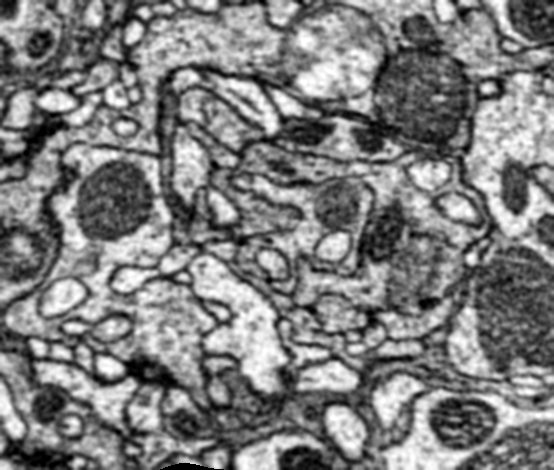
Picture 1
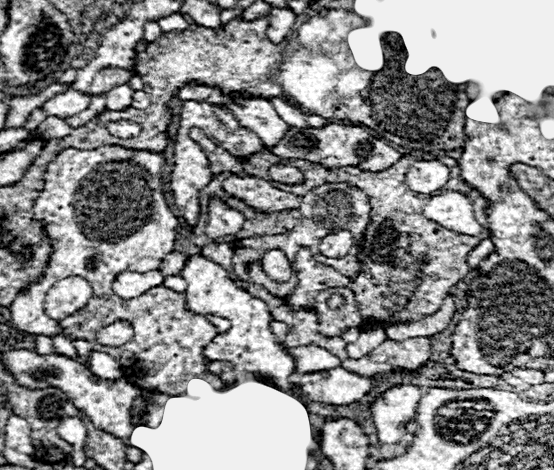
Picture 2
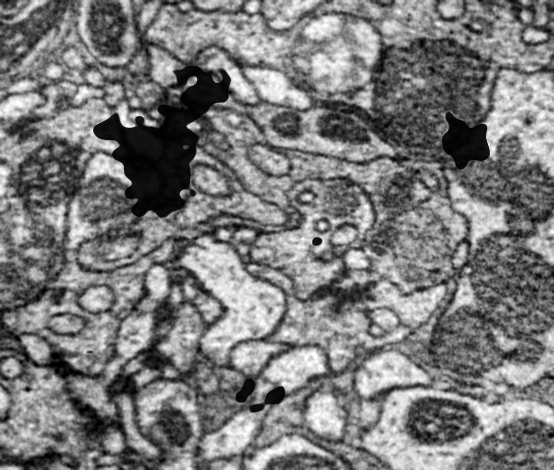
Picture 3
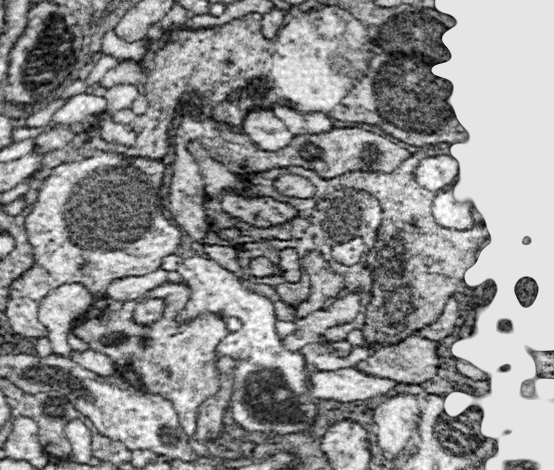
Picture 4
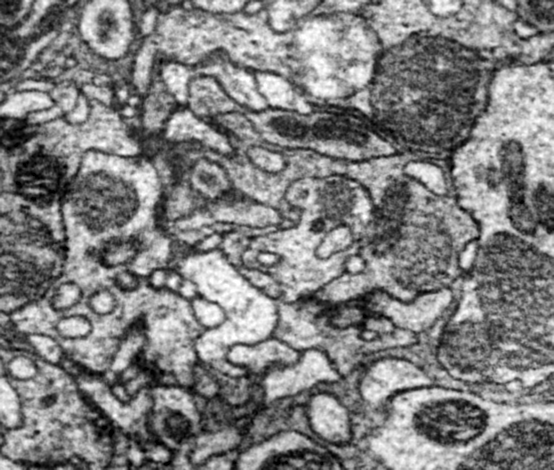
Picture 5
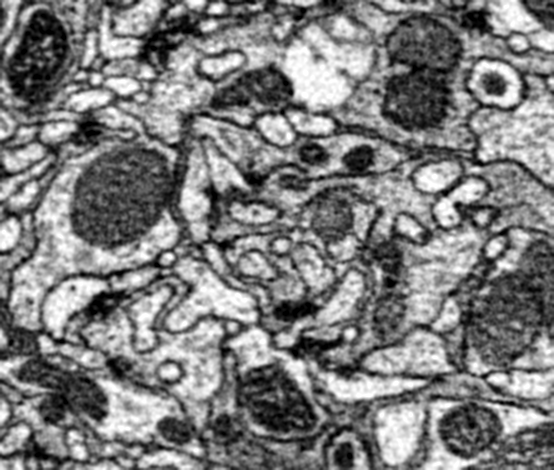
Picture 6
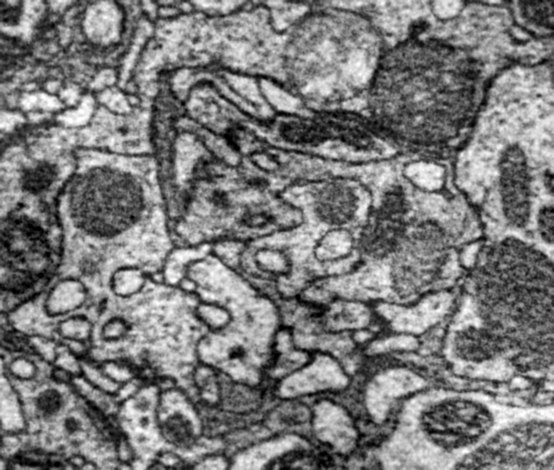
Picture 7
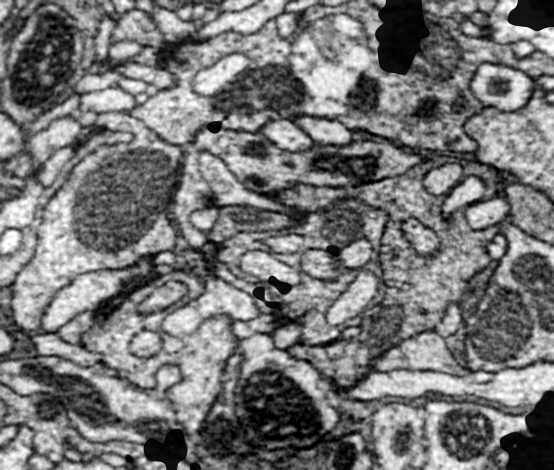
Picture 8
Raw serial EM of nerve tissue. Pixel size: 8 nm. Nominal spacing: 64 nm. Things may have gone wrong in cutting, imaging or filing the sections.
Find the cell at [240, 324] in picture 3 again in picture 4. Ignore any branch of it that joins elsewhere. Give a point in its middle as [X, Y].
[270, 394]

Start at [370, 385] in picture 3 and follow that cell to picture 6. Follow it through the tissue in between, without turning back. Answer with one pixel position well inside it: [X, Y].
[399, 426]

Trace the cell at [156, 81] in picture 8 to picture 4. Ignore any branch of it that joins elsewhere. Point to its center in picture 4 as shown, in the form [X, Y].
[131, 73]

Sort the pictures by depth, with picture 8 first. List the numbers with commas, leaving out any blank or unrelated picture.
8, 6, 4, 2, 1, 7, 5, 3

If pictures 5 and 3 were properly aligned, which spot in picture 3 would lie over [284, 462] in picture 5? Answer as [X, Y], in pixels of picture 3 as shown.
[285, 466]

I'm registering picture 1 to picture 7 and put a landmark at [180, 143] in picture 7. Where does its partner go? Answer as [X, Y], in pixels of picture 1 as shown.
[177, 141]

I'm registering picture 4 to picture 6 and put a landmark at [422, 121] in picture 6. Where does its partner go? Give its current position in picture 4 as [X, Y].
[423, 118]

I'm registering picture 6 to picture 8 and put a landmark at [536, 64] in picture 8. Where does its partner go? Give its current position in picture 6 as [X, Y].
[532, 60]

